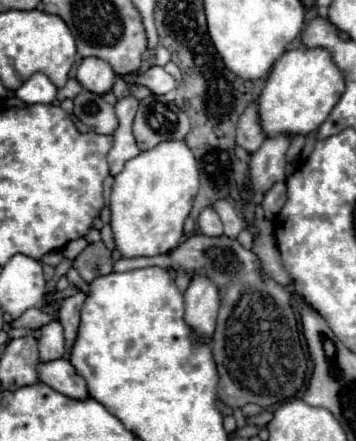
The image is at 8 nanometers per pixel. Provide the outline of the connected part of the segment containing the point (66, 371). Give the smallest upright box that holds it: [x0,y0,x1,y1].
[37,359,89,399]

